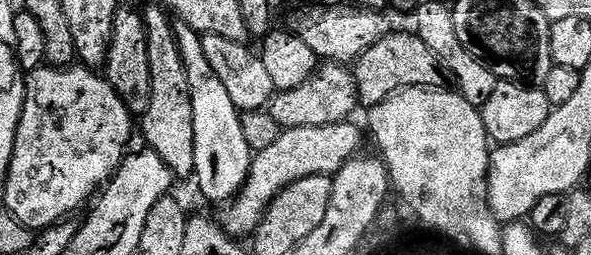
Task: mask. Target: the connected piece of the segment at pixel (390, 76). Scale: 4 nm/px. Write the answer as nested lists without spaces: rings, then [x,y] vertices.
[[[400,31],[390,33],[382,37],[362,57],[354,64],[354,74],[356,77],[356,93],[359,102],[365,108],[378,105],[386,101],[398,91],[403,91],[406,87],[439,87],[445,86],[446,72],[444,64],[433,51],[415,33]]]

